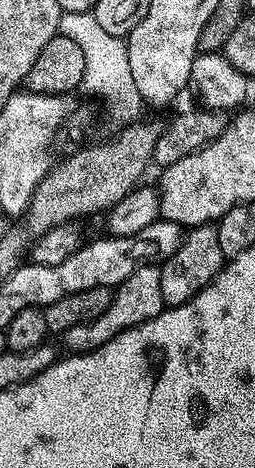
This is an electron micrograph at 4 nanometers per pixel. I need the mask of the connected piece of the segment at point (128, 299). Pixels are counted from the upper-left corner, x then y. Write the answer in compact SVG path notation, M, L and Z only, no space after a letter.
M156 265L133 266L130 277L126 277L126 281L122 281L119 287L113 290L110 309L106 309L106 313L102 313L102 317L94 317L94 321L83 323L82 325L74 325L74 329L64 332L62 341L65 341L70 347L68 349L74 353L93 351L102 345L106 345L106 341L118 337L118 333L158 317L158 313L162 313L165 306L166 304L162 297L160 267Z

